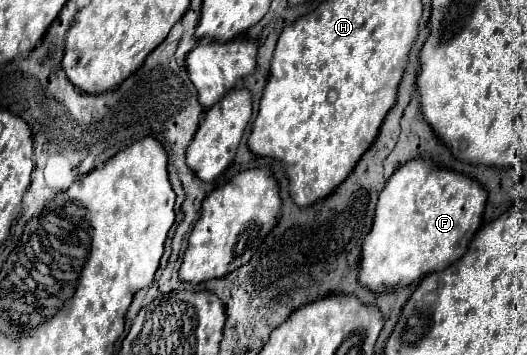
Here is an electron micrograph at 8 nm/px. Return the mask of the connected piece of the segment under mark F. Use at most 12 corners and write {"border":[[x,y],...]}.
{"border":[[426,159],[380,193],[358,281],[372,293],[446,269],[486,191]]}

